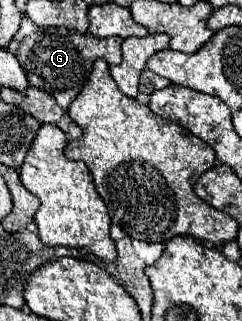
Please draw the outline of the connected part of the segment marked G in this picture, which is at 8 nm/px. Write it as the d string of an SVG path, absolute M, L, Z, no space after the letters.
M45 27L45 29L37 29L37 33L29 35L21 43L17 51L17 59L27 73L31 87L45 89L57 99L57 103L63 109L69 109L71 101L83 89L83 83L87 81L91 67L97 59L105 59L109 65L121 63L121 39L119 37L97 39L91 33L81 35L65 27Z

